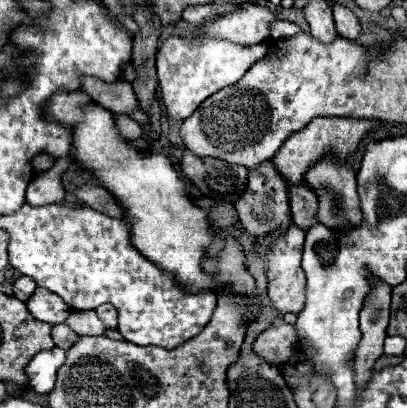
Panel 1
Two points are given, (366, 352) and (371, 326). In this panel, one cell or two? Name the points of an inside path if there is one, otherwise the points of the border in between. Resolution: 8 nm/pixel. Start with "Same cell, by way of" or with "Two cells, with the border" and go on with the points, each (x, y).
Same cell, by way of (369, 339)

